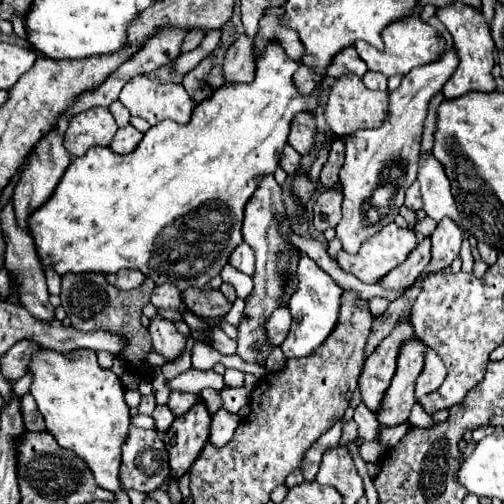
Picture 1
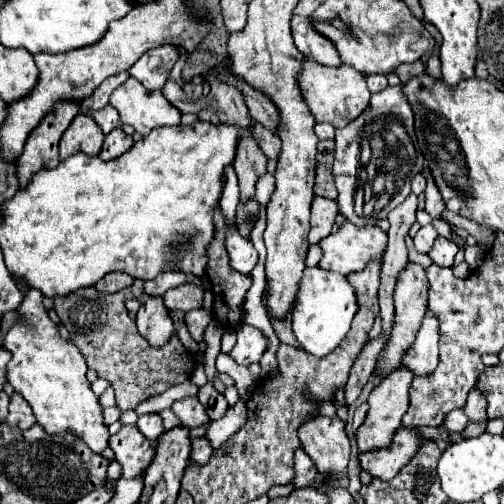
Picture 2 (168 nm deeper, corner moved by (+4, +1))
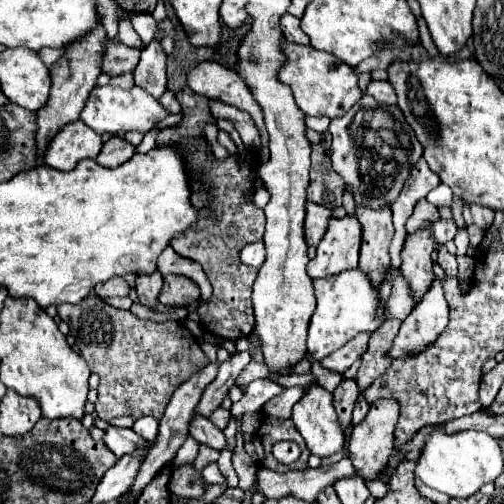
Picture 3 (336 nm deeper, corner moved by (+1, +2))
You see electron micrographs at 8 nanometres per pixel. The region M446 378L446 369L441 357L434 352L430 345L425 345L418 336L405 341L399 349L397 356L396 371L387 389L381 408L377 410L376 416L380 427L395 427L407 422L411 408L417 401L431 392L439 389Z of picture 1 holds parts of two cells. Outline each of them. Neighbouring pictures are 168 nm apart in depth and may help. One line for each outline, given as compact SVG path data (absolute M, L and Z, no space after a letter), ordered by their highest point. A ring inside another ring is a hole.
M413 336L412 339L405 341L402 347L400 347L395 374L393 375L385 397L383 397L381 408L376 412L380 427L390 428L407 422L409 413L412 410L411 408L419 401L415 399L416 380L421 375L424 367L424 353L427 353L427 349L430 347L430 345L425 345L418 336Z
M432 347L424 353L424 367L421 375L416 380L415 399L421 399L431 392L439 389L446 378L446 369L441 357L434 352Z

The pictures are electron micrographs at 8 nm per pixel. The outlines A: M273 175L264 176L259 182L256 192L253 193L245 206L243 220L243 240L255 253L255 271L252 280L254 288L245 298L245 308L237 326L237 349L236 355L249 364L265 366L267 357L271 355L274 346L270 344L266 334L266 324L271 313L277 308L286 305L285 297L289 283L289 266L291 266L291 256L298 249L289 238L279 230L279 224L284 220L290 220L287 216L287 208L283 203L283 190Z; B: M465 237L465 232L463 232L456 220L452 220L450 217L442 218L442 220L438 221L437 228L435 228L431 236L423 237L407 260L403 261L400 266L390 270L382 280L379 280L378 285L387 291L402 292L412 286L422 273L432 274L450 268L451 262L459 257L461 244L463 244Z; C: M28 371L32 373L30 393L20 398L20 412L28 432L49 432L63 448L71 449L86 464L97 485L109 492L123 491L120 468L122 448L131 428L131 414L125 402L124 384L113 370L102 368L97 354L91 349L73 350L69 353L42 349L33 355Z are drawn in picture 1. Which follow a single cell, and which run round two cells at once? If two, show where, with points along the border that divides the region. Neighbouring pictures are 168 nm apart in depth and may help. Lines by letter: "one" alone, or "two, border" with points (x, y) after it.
A: one
B: two, border (430, 237), (431, 256), (429, 263), (424, 268), (424, 272)
C: two, border (30, 393), (44, 419), (46, 430)

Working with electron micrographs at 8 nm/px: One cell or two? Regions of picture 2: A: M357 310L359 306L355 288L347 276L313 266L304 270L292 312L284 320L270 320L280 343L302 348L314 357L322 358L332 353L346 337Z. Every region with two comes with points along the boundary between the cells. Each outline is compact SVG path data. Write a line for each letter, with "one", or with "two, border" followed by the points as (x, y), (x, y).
A: two, border (291, 313), (289, 320), (291, 332), (300, 347)

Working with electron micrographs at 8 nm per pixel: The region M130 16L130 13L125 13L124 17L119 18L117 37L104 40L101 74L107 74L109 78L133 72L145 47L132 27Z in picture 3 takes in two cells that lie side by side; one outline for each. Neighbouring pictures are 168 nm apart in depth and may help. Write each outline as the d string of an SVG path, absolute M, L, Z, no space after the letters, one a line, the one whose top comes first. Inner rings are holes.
M125 13L125 16L119 18L119 31L117 38L120 42L126 44L126 46L133 46L136 48L145 47L142 40L140 40L139 35L136 34L136 30L132 27L132 22L130 20L130 13Z
M117 37L107 38L103 43L101 74L114 78L125 72L133 72L141 54L141 48L126 46Z

